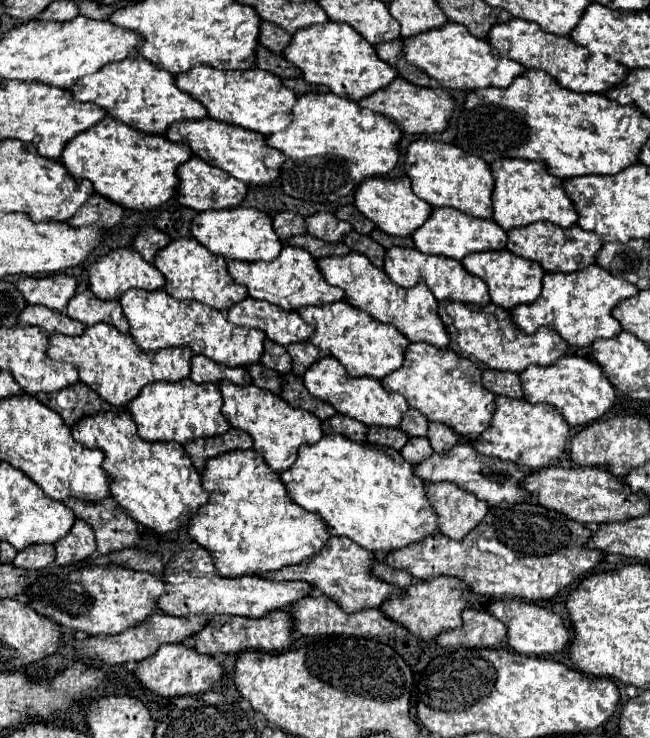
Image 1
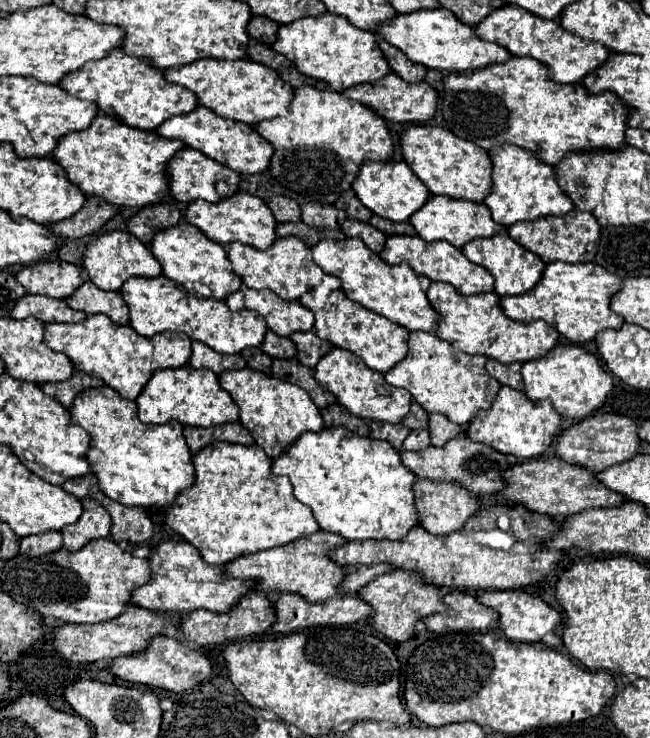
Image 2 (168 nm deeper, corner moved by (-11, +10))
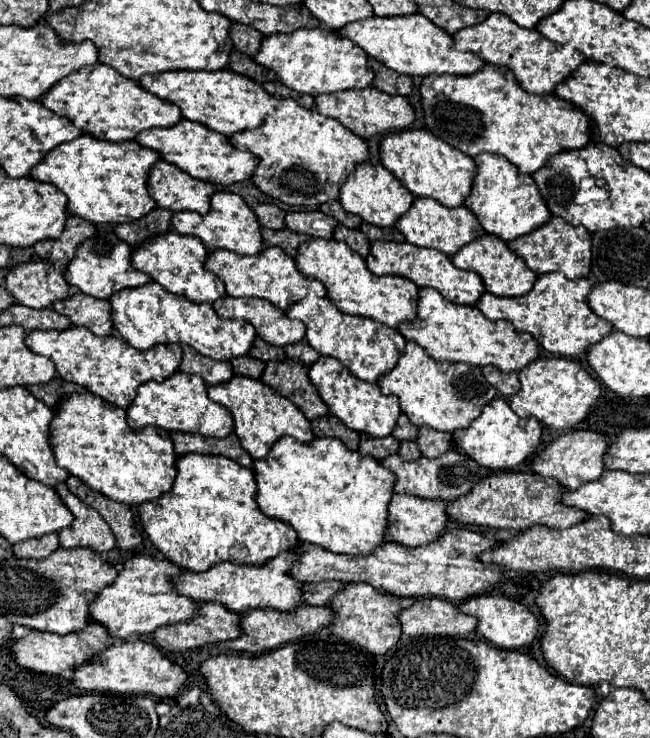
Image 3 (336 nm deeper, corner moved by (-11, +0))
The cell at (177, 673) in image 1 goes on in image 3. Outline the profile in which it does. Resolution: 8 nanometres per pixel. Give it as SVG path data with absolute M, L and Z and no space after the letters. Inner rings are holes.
M136 640L136 642L114 642L106 648L106 652L100 652L96 656L98 660L90 660L86 664L80 664L74 668L74 676L70 678L70 684L88 690L88 692L120 692L120 694L154 694L160 698L174 698L184 682L188 680L188 674L174 662L170 662L154 644Z

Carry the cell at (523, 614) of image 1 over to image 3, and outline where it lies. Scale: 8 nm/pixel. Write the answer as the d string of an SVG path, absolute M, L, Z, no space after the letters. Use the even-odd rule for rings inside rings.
M496 594L474 596L474 598L468 598L466 602L462 602L458 606L458 610L464 612L464 614L468 614L468 616L474 616L478 620L476 632L480 636L484 636L490 644L498 646L498 648L514 650L514 648L526 646L538 634L538 620L536 620L536 616L526 606L522 606L520 602L510 600L506 596L496 596Z

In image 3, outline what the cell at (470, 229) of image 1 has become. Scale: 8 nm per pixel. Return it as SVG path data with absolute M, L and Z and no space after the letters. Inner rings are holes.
M416 198L410 210L394 226L404 234L406 242L414 246L426 246L428 242L436 242L436 250L444 252L446 256L454 256L462 246L476 240L476 236L484 236L482 226L466 206L446 208L432 198Z

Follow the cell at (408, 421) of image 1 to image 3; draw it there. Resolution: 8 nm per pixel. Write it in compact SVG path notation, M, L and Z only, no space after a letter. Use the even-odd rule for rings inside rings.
M402 414L402 416L398 418L398 422L396 422L396 428L392 430L392 436L394 436L396 440L416 440L418 428L408 420L406 414Z

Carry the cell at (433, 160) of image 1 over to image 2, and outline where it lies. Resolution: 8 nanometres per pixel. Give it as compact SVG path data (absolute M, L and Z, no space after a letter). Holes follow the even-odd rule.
M410 126L402 134L402 154L412 172L428 186L432 194L446 194L452 198L466 198L482 202L492 190L492 164L486 150L458 138L440 126Z

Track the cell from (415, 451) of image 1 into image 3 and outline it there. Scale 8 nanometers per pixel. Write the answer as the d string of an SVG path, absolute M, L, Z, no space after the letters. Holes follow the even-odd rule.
M400 442L398 456L400 456L402 460L418 460L422 454L420 454L416 442Z

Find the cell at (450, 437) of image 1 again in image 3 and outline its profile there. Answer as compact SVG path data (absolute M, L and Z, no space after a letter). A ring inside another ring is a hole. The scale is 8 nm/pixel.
M422 426L418 430L416 444L418 444L422 456L438 458L438 456L442 456L444 452L448 452L452 448L452 434L438 432L438 430L432 430L428 426Z

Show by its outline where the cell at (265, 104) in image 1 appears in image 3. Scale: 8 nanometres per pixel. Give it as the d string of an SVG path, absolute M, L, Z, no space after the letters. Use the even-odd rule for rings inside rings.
M172 70L172 72L156 72L142 76L140 86L150 94L164 98L180 108L182 118L198 122L214 132L224 136L232 136L236 132L256 128L262 124L266 110L274 106L274 98L254 80L236 74L232 70L216 70L216 72L192 72L192 70Z

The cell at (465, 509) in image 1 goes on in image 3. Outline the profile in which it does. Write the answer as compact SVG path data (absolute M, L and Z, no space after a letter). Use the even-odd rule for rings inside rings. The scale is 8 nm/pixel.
M394 494L388 504L386 542L422 546L434 542L448 524L446 502Z

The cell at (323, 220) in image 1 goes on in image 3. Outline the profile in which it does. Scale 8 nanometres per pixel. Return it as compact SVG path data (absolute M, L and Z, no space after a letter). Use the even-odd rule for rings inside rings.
M288 212L286 228L292 232L316 236L316 238L332 238L336 220L322 212Z

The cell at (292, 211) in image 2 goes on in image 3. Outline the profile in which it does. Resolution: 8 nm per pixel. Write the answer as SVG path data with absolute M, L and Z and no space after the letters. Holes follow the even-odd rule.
M258 204L254 208L254 214L256 214L260 226L264 226L264 228L272 228L272 230L284 228L284 210L280 210L274 204Z

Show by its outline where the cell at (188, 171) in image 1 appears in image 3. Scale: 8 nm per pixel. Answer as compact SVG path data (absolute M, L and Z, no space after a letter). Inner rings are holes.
M158 160L148 174L148 192L158 208L206 214L210 210L210 196L216 192L216 186L196 180L176 166Z

